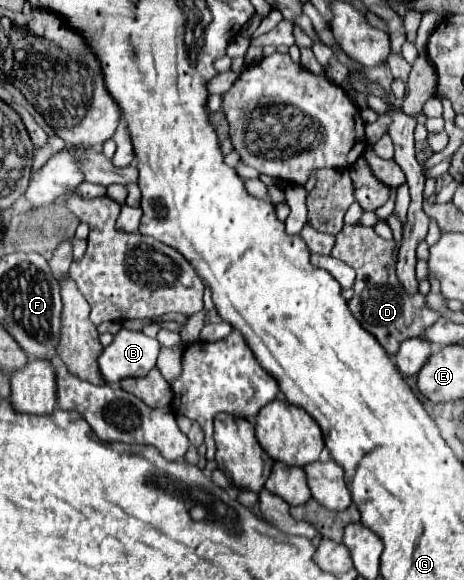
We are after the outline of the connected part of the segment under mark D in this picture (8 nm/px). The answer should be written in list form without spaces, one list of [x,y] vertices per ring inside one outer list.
[[[360,224],[344,226],[336,236],[332,256],[344,260],[356,270],[356,280],[352,286],[354,296],[348,302],[348,308],[360,326],[366,328],[382,344],[388,356],[394,356],[404,340],[422,336],[422,332],[440,318],[440,314],[426,304],[424,294],[408,294],[402,290],[402,284],[398,282],[394,270],[398,260],[394,240],[384,240],[372,228],[364,228]]]

